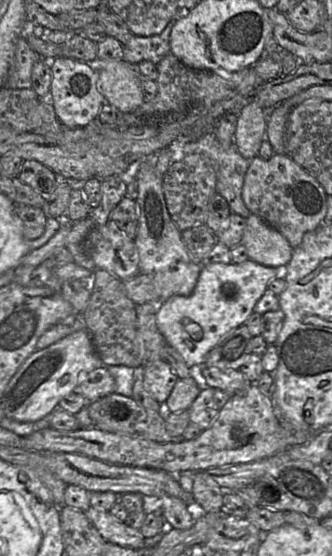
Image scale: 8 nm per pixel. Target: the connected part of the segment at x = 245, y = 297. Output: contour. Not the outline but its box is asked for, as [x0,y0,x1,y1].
[156,259,282,367]

